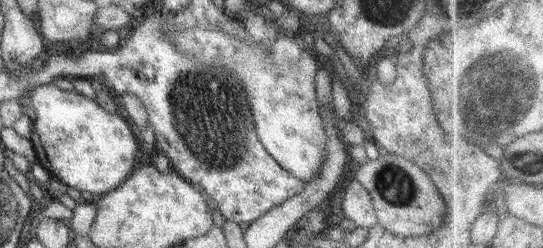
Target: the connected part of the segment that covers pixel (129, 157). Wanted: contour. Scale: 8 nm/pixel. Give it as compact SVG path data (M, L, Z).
M54 84L31 90L29 103L36 111L32 137L38 163L56 181L81 192L106 194L115 190L136 168L138 142L128 122L106 112L96 100L77 92L62 92Z

